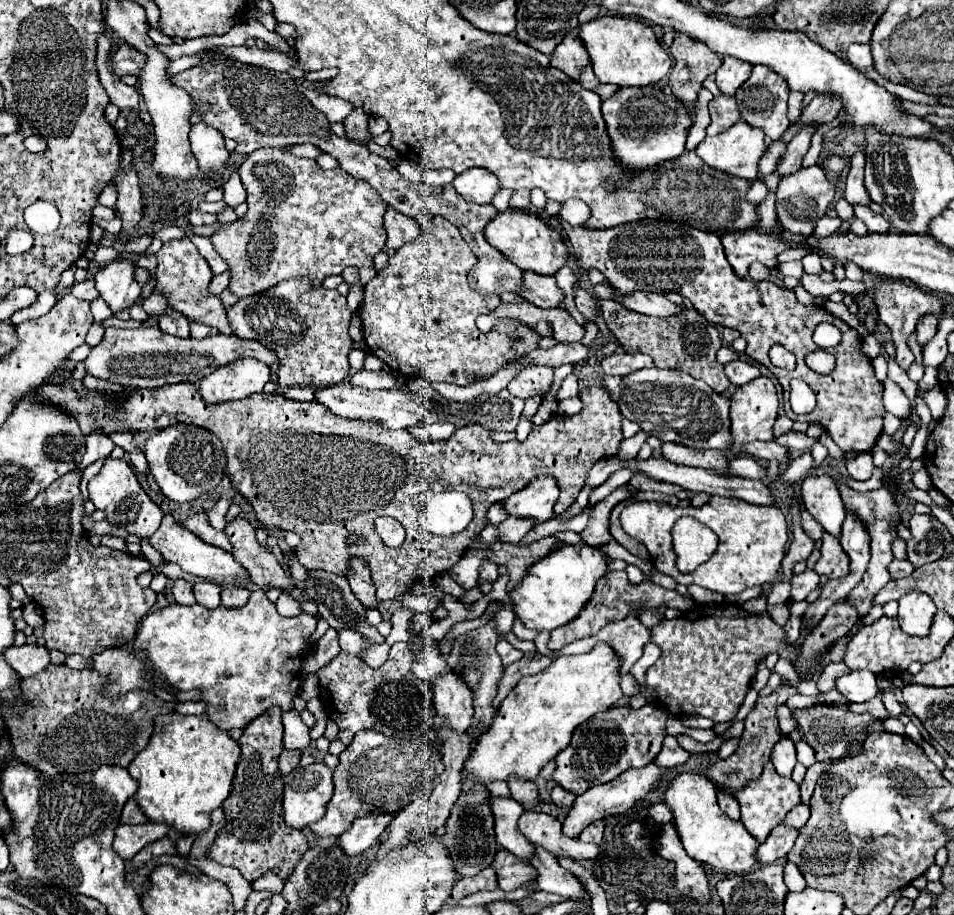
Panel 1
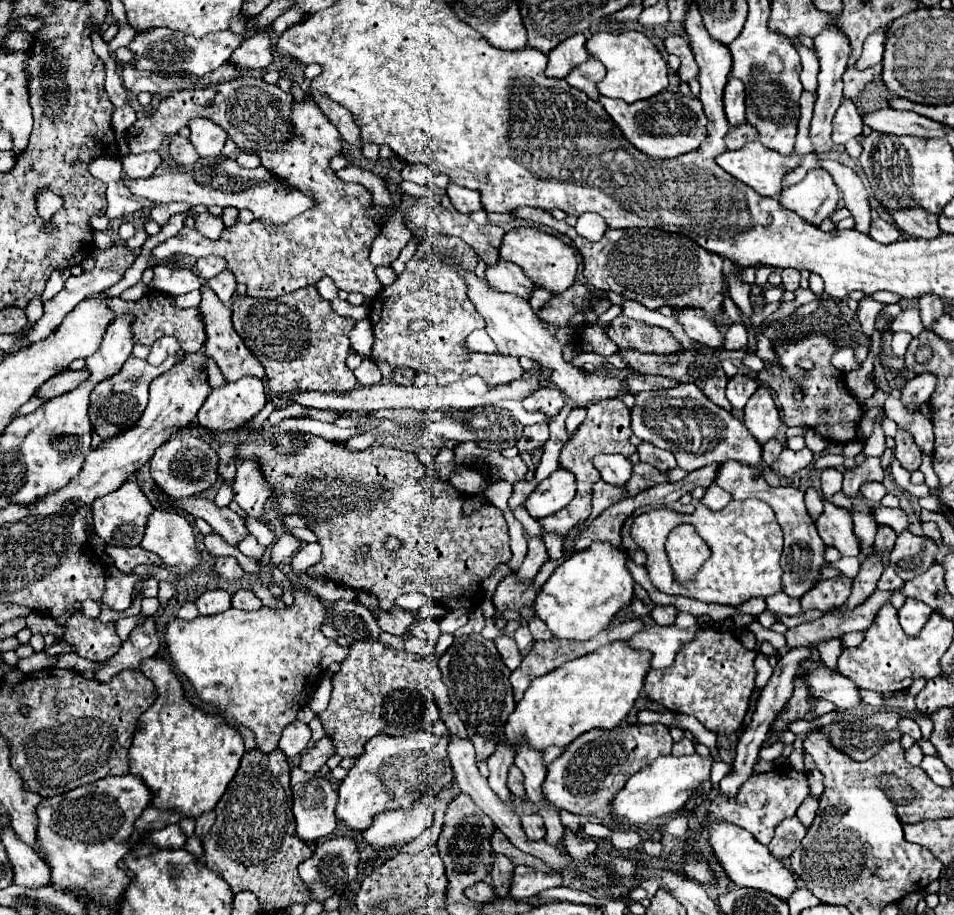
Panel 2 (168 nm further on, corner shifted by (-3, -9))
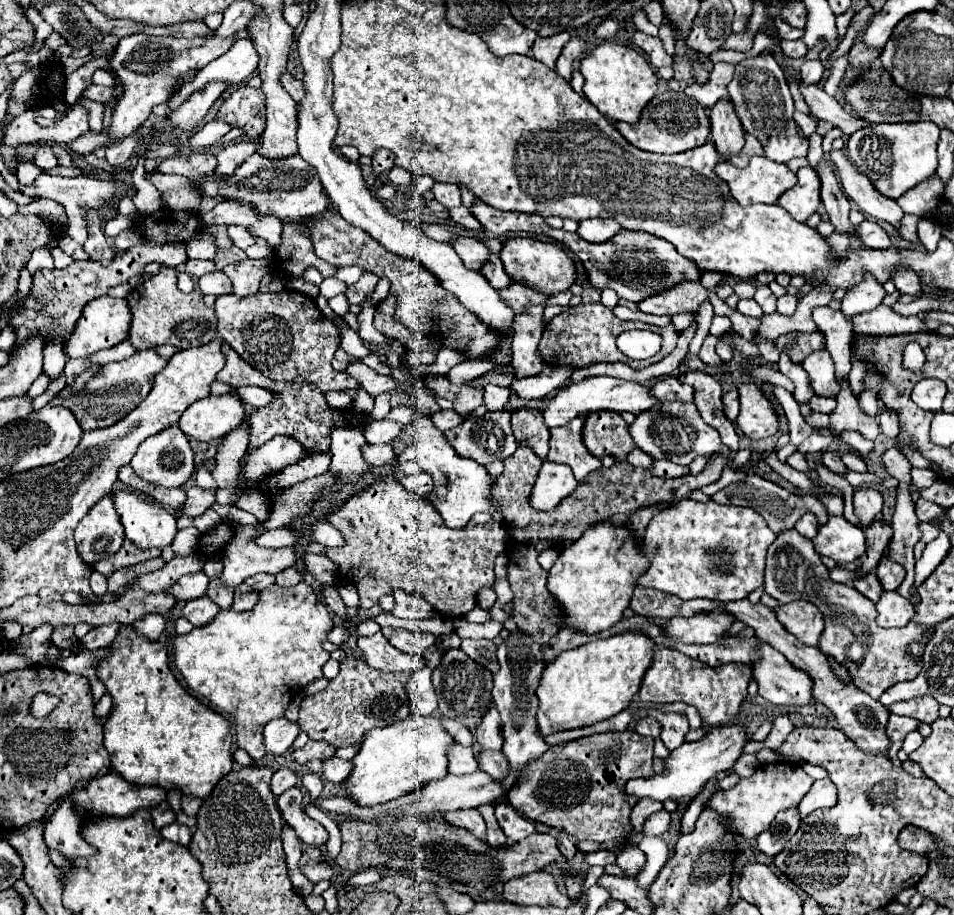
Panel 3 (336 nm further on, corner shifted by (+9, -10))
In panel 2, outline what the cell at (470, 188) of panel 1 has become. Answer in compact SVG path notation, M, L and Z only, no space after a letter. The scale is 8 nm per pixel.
M450 183L448 185L448 197L450 197L452 205L456 207L456 211L460 211L464 215L470 215L470 213L476 213L482 209L482 201L480 201L478 191Z

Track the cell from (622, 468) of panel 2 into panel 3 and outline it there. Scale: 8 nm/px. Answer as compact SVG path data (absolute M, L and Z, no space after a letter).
M574 418L566 426L550 430L550 452L548 460L558 464L568 464L574 470L578 482L582 482L590 472L602 466L600 458L590 456L582 442L582 422L584 418Z

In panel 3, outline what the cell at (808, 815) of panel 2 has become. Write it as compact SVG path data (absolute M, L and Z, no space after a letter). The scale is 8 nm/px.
M824 778L824 780L816 780L812 784L810 792L804 796L798 810L802 816L808 816L810 812L814 812L818 808L830 808L834 804L836 804L836 786L832 784L830 778Z

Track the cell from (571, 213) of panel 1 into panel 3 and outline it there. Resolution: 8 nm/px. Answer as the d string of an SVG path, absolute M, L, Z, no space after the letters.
M594 218L594 220L580 222L578 234L588 242L602 244L602 242L608 242L610 238L614 238L620 230L622 230L622 226L614 218Z

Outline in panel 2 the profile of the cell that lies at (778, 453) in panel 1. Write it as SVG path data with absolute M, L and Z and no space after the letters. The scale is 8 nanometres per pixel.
M682 383L672 389L642 391L634 397L636 403L630 411L632 433L642 441L672 451L680 469L690 473L704 465L724 463L728 459L746 465L762 463L762 445L750 437L744 423L734 413L714 405L694 383Z

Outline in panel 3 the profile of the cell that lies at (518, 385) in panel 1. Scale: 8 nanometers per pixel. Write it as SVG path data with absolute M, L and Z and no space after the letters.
M518 410L512 414L512 432L518 444L530 446L540 460L546 460L550 430L542 420L540 410Z

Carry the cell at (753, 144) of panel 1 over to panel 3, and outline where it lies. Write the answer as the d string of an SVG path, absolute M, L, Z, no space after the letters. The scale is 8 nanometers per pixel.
M754 156L750 160L750 166L744 168L744 170L732 166L730 162L720 162L716 166L716 174L730 186L730 194L734 196L734 200L740 206L750 206L750 204L776 204L778 198L798 182L796 174L786 164L770 162L764 156Z

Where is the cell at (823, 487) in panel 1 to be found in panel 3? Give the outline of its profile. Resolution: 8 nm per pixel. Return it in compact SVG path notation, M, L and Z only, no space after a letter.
M830 516L828 524L818 530L814 538L814 548L820 556L828 556L838 564L854 562L866 550L864 530L850 524L846 518Z

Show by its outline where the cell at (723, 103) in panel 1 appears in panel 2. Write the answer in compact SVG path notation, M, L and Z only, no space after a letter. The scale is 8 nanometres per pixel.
M742 123L742 125L730 125L728 135L724 137L726 147L728 149L740 149L744 147L748 141L758 141L758 133L750 123Z

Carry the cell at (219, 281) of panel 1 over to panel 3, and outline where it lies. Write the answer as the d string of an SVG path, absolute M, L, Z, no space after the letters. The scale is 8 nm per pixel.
M220 270L212 272L212 274L206 274L202 278L198 278L198 288L204 292L204 294L214 294L214 296L222 296L222 294L234 294L234 288L232 288L232 282L228 280L228 276Z

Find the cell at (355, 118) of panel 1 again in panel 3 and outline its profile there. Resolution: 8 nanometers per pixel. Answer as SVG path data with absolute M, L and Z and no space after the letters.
M284 74L284 76L280 78L280 82L282 82L282 86L288 90L288 94L290 94L296 102L300 102L300 100L304 98L304 86L302 86L302 80L292 78L292 74Z

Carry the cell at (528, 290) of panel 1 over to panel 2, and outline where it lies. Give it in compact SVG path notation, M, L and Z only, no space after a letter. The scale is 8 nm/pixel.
M498 261L496 267L488 267L486 279L500 293L514 293L518 297L526 297L526 301L530 301L530 295L536 289L536 285L526 277L526 273L522 273L518 265L508 261Z

